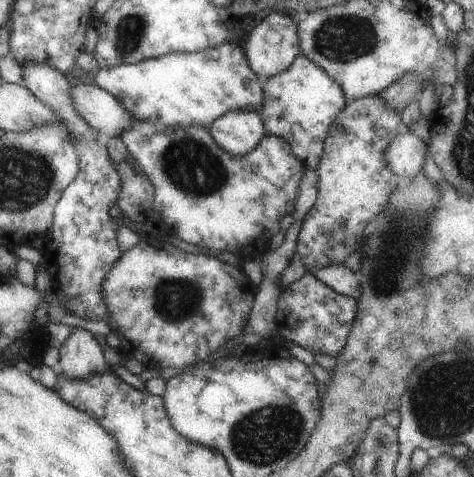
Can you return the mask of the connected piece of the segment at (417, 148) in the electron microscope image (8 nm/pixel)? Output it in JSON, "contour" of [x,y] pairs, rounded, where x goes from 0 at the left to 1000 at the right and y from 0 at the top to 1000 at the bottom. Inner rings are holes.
{"contour":[[[850,273],[825,289],[808,325],[831,365],[873,371],[892,356],[901,321],[903,302],[878,281]]]}

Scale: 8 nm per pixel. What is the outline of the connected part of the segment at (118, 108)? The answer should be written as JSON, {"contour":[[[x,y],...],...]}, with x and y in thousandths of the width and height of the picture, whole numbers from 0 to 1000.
{"contour":[[[196,176],[150,180],[150,212],[192,268],[232,287],[253,285],[262,270],[291,256],[247,205]]]}

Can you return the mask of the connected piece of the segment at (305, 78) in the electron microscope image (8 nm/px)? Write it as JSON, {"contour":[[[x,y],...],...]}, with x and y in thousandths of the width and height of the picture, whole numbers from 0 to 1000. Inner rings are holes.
{"contour":[[[633,115],[595,151],[572,159],[557,176],[557,214],[549,243],[570,283],[582,283],[608,296],[616,319],[641,342],[650,354],[667,354],[681,317],[681,298],[692,273],[707,254],[709,241],[732,220],[730,203],[717,178],[679,143],[667,138],[641,115]]]}

